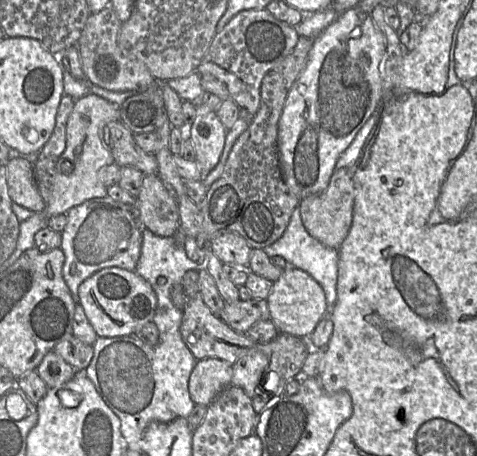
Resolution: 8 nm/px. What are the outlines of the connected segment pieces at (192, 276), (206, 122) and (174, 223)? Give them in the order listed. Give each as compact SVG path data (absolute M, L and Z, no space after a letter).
M187 271L182 279L182 286L186 294L186 304L182 310L180 332L184 343L197 360L205 358L218 358L234 364L238 358L249 350L258 350L270 357L274 350L274 339L268 343L257 343L247 334L234 331L220 317L214 315L204 303L198 284L198 271Z
M202 103L196 104L196 116L191 126L181 128L185 128L193 141L196 163L204 178L220 160L227 130L216 112Z
M157 174L145 175L137 196L142 224L160 237L173 237L179 229L177 201L169 194Z

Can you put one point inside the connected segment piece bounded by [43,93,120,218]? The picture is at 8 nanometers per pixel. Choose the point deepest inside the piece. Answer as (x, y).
(76, 180)

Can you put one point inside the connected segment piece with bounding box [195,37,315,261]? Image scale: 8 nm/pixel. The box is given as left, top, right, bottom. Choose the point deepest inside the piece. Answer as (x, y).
(251, 199)

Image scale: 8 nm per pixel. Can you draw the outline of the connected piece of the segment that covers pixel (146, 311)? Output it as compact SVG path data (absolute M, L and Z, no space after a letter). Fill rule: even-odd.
M118 267L102 269L81 283L80 304L98 337L131 336L153 321L157 296L152 286L135 271Z

